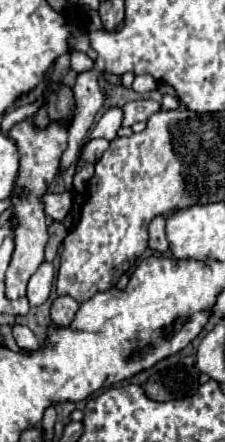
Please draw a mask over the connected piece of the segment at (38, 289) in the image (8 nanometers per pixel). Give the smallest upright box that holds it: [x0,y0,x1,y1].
[26,263,54,305]

